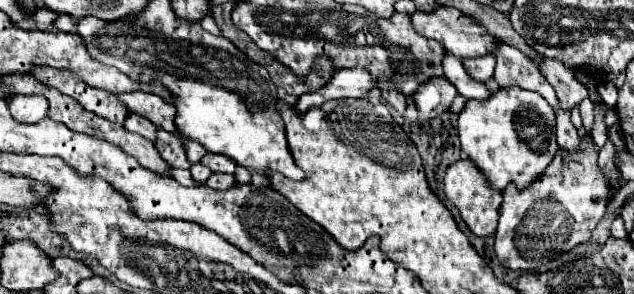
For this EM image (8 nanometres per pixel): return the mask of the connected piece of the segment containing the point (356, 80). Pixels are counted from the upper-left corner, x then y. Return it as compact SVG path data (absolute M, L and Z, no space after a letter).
M353 67L353 69L339 69L335 77L331 79L325 89L319 89L319 93L325 99L361 99L367 97L371 89L375 89L375 79L367 73L363 67Z

